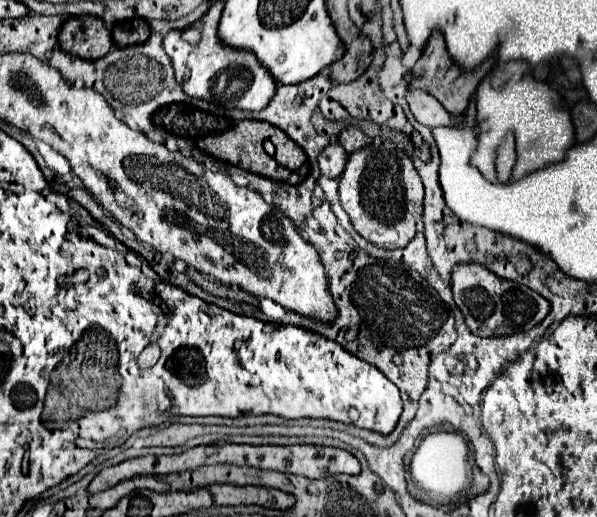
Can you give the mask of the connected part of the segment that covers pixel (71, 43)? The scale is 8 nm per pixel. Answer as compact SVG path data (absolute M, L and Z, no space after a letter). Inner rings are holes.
M70 16L60 32L64 36L58 36L62 50L78 58L98 60L106 56L112 46L110 30L96 16Z

